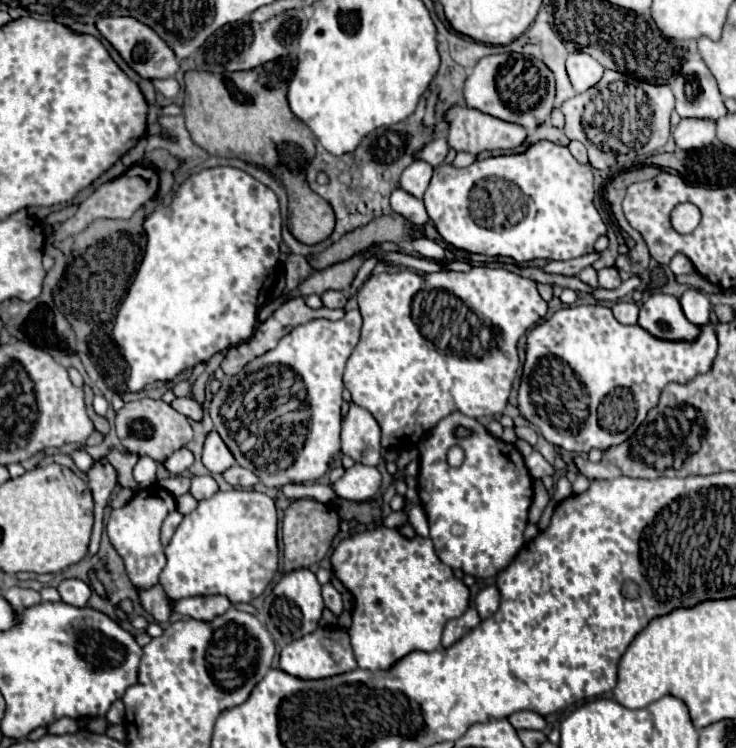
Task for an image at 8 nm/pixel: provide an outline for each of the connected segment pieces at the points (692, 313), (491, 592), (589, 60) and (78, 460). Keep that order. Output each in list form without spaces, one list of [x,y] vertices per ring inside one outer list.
[[[688,288],[684,292],[684,296],[680,298],[680,306],[682,306],[686,318],[692,324],[702,326],[702,324],[710,322],[710,308],[712,306],[710,306],[710,300],[708,300],[708,296],[704,292],[700,292],[696,288]]]
[[[486,586],[474,600],[476,604],[476,610],[478,610],[478,616],[482,620],[490,618],[490,614],[494,614],[498,610],[498,602],[500,602],[500,592],[496,586]]]
[[[570,54],[568,62],[566,62],[566,70],[570,76],[572,86],[576,88],[576,92],[586,92],[588,88],[596,86],[604,74],[604,66],[594,60],[590,54]]]
[[[84,448],[74,450],[74,452],[72,452],[72,460],[74,460],[76,468],[78,468],[80,472],[84,472],[84,474],[86,474],[86,472],[92,468],[92,464],[94,464],[94,458],[92,458]]]

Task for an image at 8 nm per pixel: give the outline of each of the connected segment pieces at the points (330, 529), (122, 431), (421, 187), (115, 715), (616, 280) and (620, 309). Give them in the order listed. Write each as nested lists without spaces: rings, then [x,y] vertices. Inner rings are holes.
[[[294,500],[282,522],[282,538],[284,538],[284,570],[310,568],[318,564],[330,550],[334,536],[340,532],[340,514],[330,506],[316,500]]]
[[[140,398],[134,402],[124,404],[116,412],[116,434],[122,442],[122,446],[134,454],[150,456],[152,460],[164,464],[176,450],[186,446],[192,440],[192,428],[184,414],[178,414],[170,404],[164,400],[152,400],[152,398]]]
[[[418,160],[414,164],[410,164],[404,172],[402,172],[402,178],[400,178],[400,186],[410,192],[412,196],[416,198],[422,198],[426,186],[430,184],[430,178],[432,178],[432,172],[434,168],[424,162],[424,160]]]
[[[116,700],[106,714],[106,719],[110,724],[123,724],[125,718],[125,706],[122,700]]]
[[[604,268],[604,270],[600,270],[598,272],[598,282],[606,290],[614,290],[614,288],[618,288],[622,284],[616,268]]]
[[[620,300],[612,306],[612,312],[614,312],[616,320],[622,324],[636,324],[638,322],[638,304],[634,304],[634,302]]]

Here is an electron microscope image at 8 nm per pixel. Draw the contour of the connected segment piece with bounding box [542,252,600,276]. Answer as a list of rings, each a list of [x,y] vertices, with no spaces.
[[[598,252],[592,254],[584,254],[566,262],[548,262],[542,270],[550,272],[550,274],[562,274],[562,276],[576,276],[580,270],[584,270],[586,266],[592,266],[596,260],[600,258]]]

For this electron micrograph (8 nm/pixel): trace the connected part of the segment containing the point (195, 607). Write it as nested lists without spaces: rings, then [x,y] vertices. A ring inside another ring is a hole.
[[[194,596],[174,602],[174,612],[202,622],[210,622],[210,618],[224,614],[228,608],[230,608],[230,600],[226,596],[210,596],[210,598]]]

